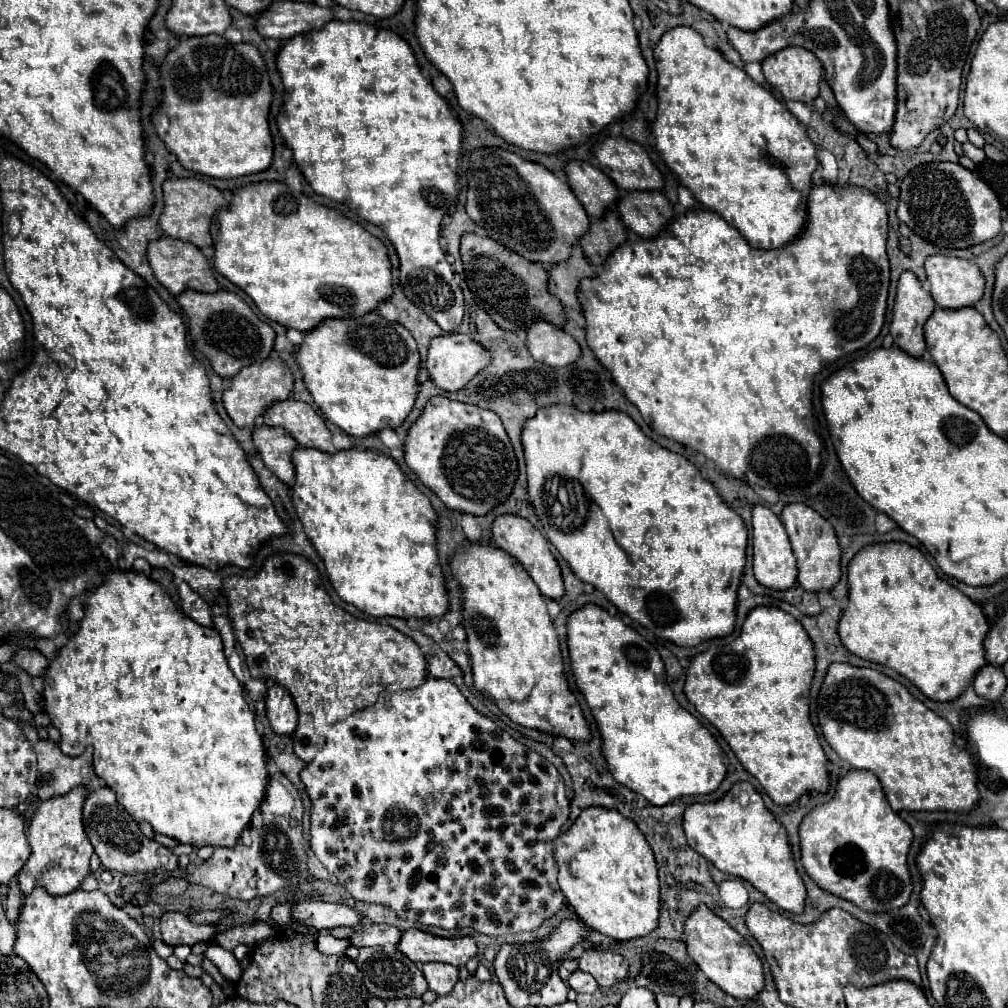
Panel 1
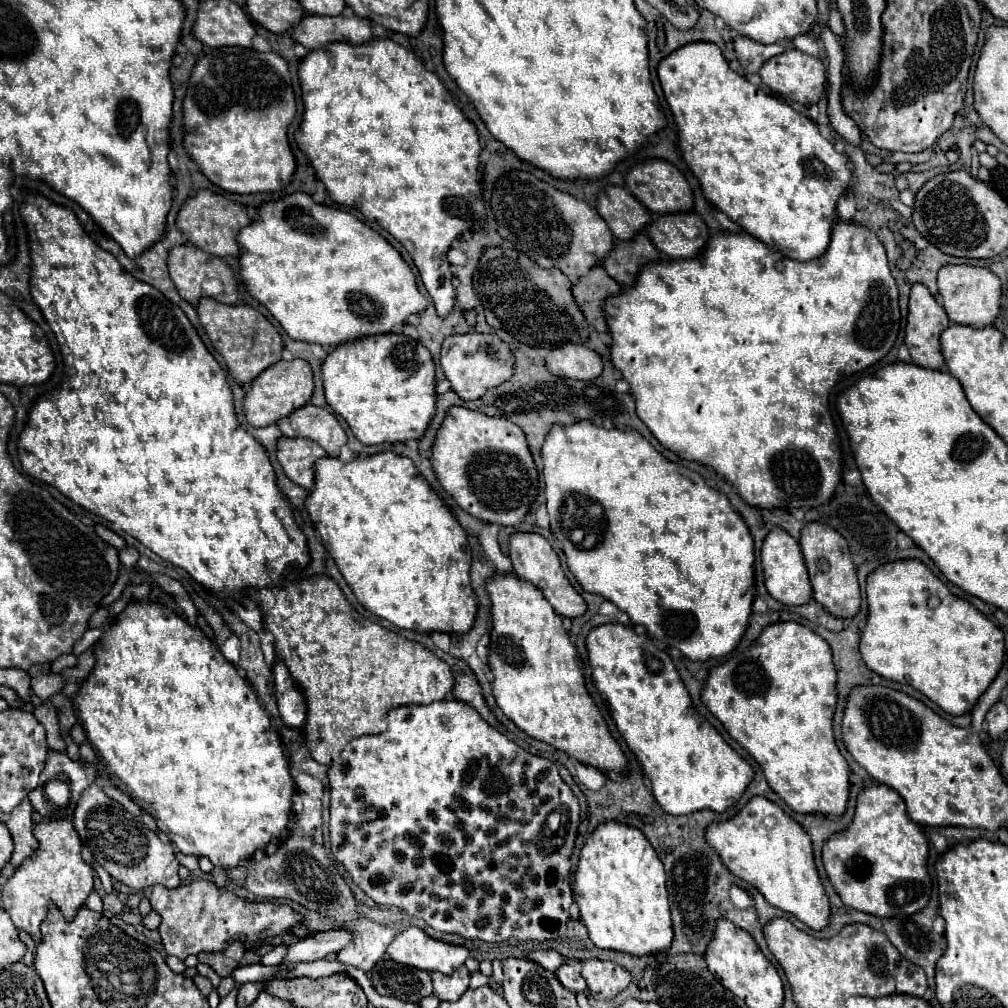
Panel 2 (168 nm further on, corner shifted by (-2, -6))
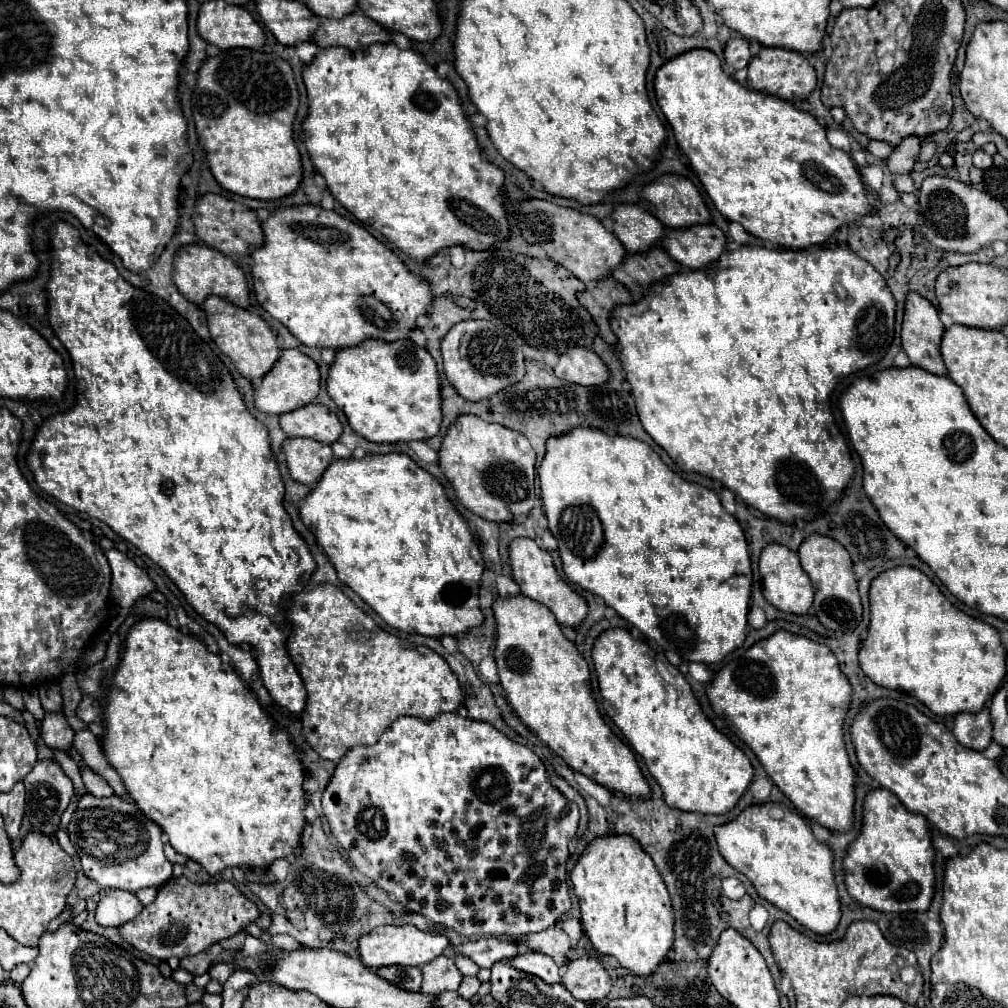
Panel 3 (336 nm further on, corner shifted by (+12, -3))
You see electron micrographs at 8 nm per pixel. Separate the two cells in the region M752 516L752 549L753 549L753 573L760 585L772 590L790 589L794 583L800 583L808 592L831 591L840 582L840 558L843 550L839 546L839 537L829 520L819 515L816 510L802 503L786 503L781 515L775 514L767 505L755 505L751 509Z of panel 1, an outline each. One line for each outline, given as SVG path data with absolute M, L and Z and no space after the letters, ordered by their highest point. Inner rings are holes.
M786 503L780 517L797 560L799 570L797 583L800 583L808 592L831 591L840 582L842 574L840 558L843 550L839 546L839 537L829 520L802 503Z
M755 505L751 509L752 516L752 549L753 549L753 573L760 585L772 590L790 589L797 583L798 565L792 546L785 530L781 517L775 514L767 505Z

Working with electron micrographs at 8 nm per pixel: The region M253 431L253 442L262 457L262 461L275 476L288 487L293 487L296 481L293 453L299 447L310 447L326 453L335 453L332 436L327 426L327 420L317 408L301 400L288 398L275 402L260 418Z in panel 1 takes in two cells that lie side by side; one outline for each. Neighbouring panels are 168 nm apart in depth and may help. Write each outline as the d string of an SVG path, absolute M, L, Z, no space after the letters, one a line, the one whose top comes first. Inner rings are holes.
M288 398L275 402L260 418L261 424L284 428L301 447L310 447L326 453L335 453L327 420L317 408L301 400Z
M256 424L253 442L262 461L275 476L288 487L296 481L293 453L301 447L284 428Z

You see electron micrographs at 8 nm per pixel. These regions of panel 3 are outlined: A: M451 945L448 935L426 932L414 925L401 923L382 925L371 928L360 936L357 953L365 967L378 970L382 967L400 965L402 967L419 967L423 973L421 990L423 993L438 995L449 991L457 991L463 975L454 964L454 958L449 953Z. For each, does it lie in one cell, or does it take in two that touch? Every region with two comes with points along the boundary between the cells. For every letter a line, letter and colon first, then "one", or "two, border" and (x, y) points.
A: two, border (447, 954), (439, 954), (420, 967)

